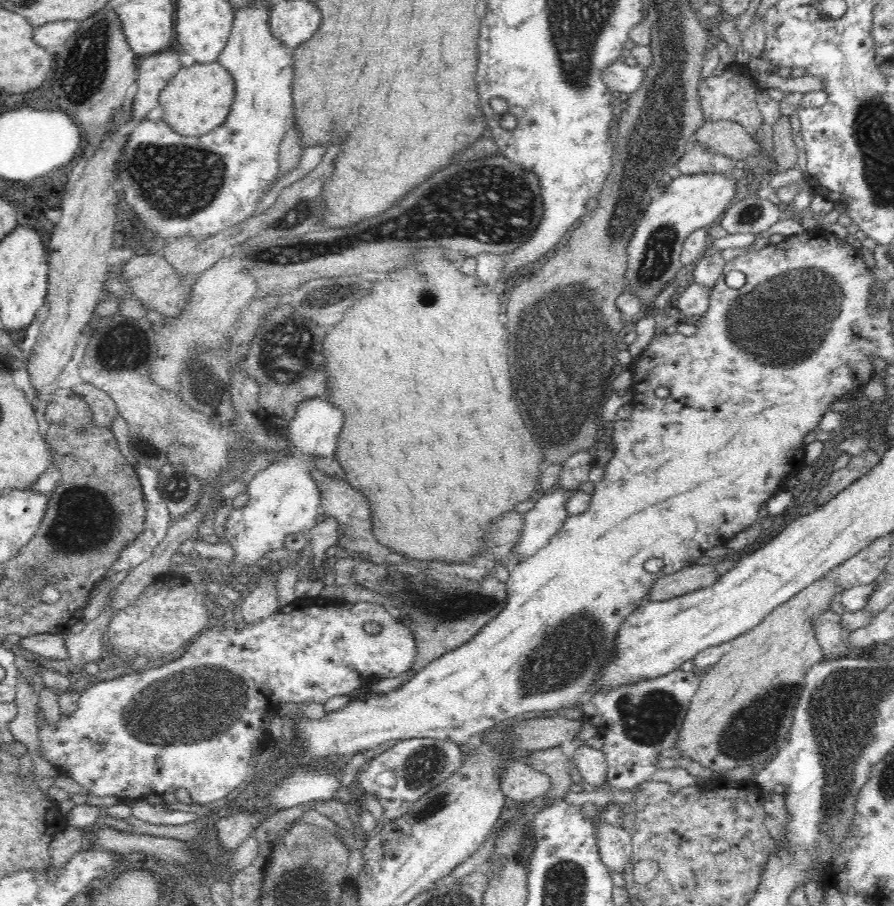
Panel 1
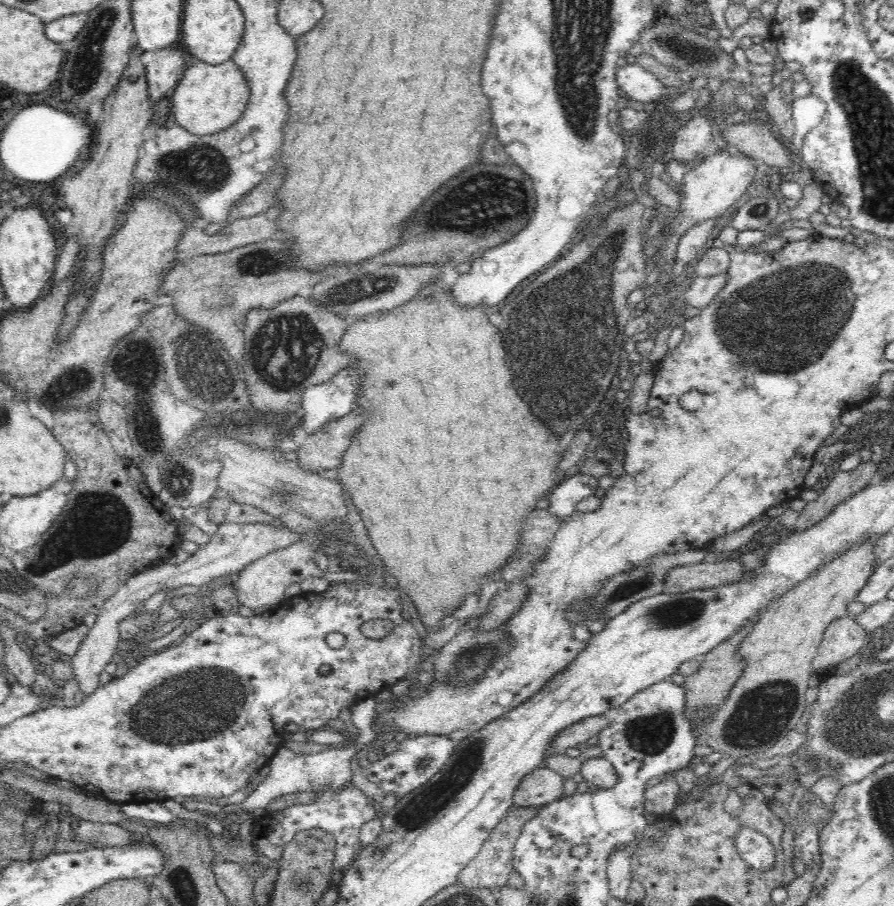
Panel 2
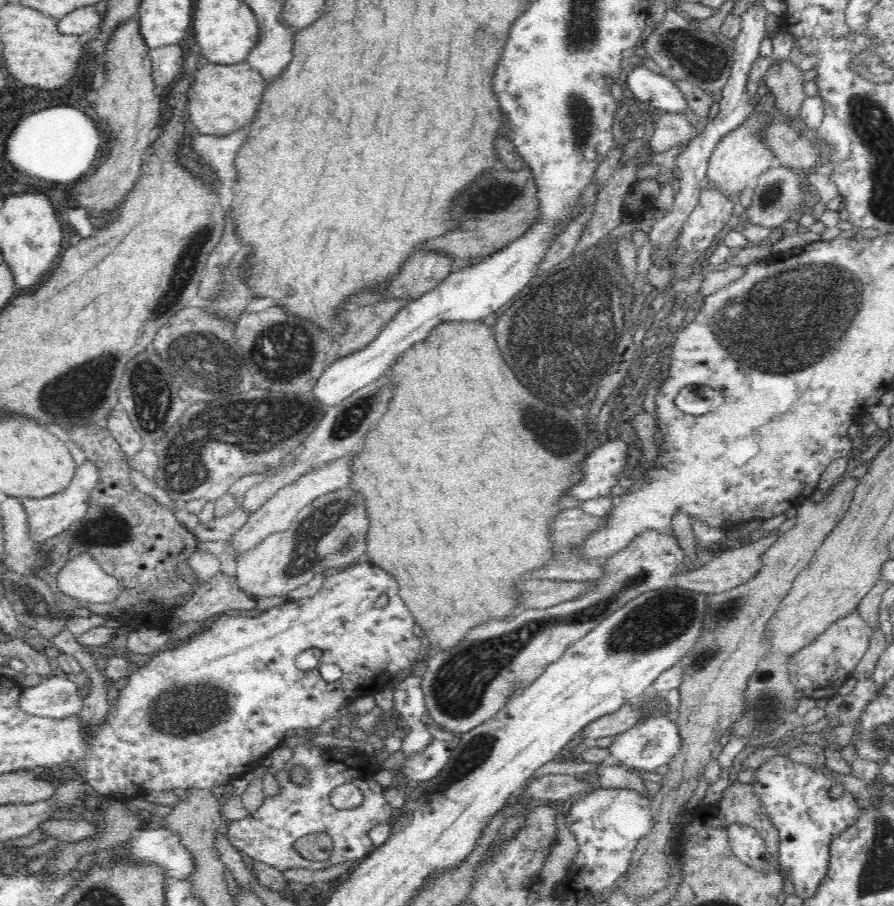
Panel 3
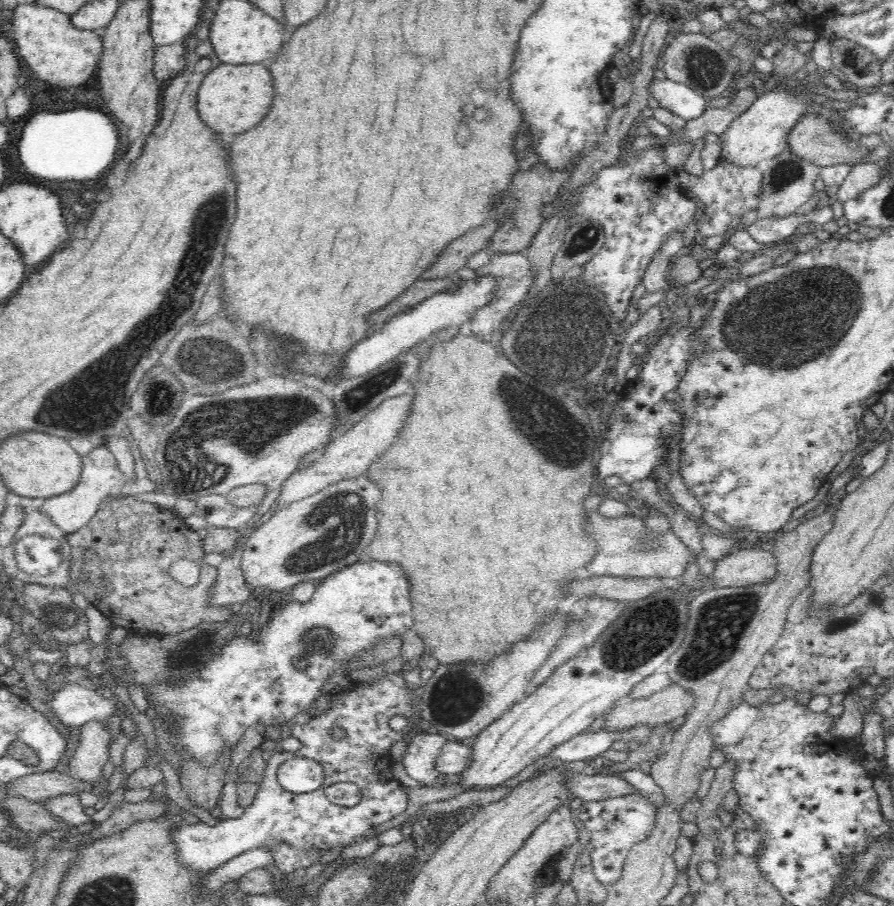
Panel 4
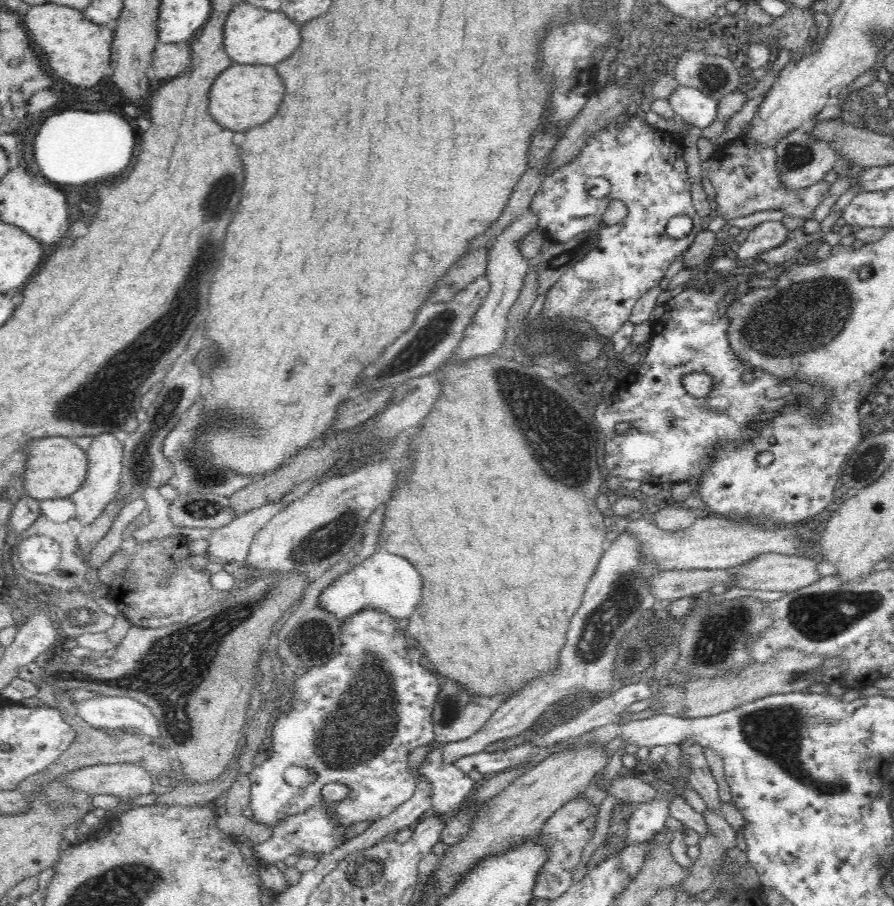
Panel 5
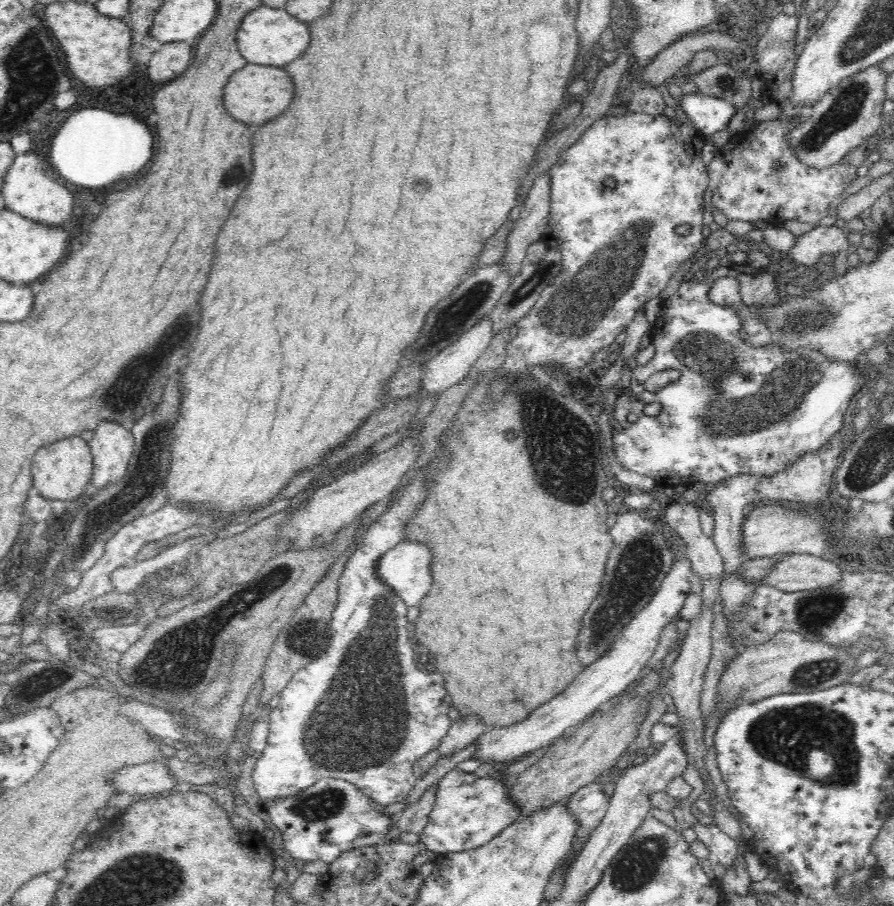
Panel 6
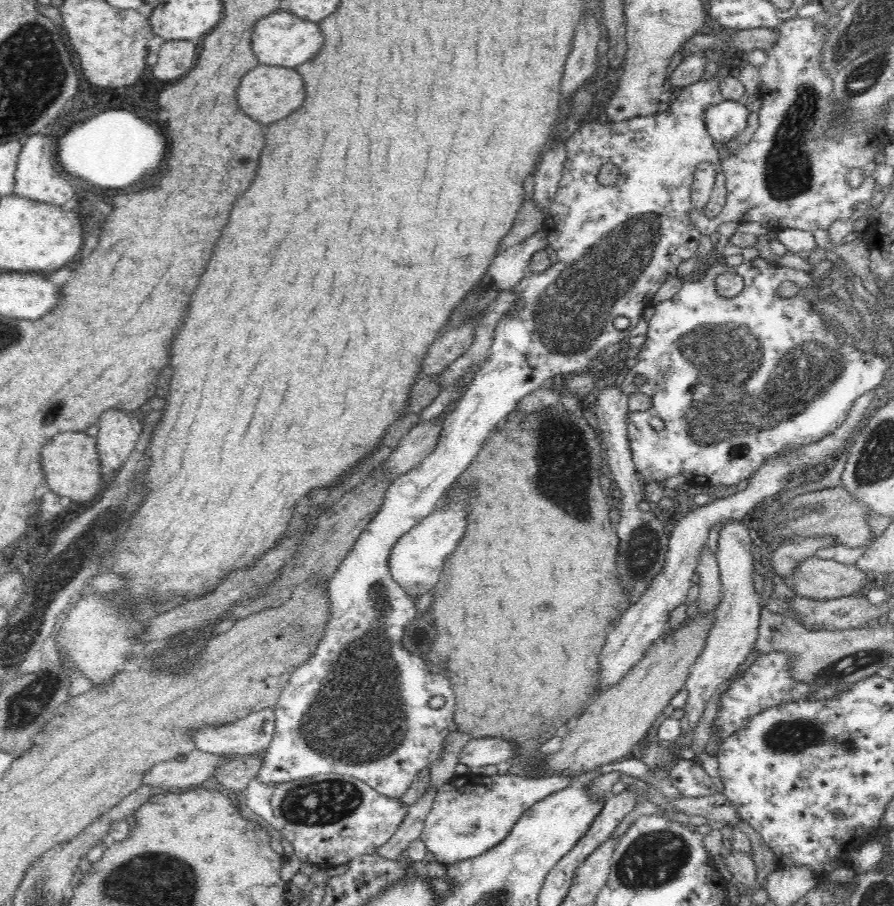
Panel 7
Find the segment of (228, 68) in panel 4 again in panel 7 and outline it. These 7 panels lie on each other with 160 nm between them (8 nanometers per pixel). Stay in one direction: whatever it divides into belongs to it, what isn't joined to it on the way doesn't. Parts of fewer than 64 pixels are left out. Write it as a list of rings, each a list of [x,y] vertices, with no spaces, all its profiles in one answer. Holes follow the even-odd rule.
[[[260,64],[260,66],[252,68],[250,72],[246,72],[246,76],[242,78],[242,84],[238,86],[236,100],[238,100],[238,106],[242,108],[242,112],[246,112],[250,118],[254,118],[262,124],[276,122],[276,120],[288,116],[292,110],[296,110],[304,102],[304,82],[295,68]]]

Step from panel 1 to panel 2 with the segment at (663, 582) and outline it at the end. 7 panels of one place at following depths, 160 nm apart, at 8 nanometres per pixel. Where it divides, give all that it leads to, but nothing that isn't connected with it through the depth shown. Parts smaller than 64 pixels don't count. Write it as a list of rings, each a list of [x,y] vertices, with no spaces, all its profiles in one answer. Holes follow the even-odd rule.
[[[711,558],[701,563],[671,568],[665,576],[662,592],[683,593],[694,589],[709,589],[738,581],[745,570],[736,559],[717,561]]]

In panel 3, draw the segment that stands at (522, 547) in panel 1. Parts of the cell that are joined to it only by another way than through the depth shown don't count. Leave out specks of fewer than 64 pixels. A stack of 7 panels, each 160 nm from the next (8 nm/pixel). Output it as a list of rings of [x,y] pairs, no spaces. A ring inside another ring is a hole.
[[[620,439],[594,449],[584,460],[580,479],[569,488],[569,495],[579,501],[610,496],[610,489],[621,483],[626,456],[627,445]]]

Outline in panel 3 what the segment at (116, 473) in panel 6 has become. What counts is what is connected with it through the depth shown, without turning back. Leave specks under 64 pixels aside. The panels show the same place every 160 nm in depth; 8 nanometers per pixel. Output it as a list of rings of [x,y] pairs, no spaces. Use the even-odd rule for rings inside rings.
[[[86,460],[77,467],[70,484],[64,490],[42,498],[20,500],[22,507],[26,509],[27,529],[30,538],[36,544],[39,544],[66,531],[72,523],[82,520],[88,512],[88,506],[90,506],[89,496],[96,490],[99,478],[99,468],[93,462]]]

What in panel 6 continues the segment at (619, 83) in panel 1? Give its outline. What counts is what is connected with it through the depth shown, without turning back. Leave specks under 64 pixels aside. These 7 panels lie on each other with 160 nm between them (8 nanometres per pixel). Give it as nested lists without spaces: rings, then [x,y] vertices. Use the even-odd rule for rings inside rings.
[[[700,93],[681,96],[682,110],[702,135],[712,136],[728,126],[736,108],[728,101]]]

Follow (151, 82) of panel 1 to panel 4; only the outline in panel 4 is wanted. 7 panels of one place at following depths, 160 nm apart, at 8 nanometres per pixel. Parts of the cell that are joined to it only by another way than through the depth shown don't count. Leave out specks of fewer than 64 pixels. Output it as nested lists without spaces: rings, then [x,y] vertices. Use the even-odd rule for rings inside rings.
[[[184,43],[156,46],[153,73],[158,82],[174,78],[186,64]]]

